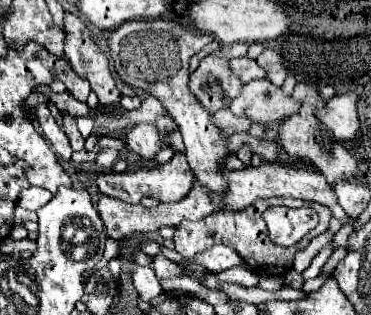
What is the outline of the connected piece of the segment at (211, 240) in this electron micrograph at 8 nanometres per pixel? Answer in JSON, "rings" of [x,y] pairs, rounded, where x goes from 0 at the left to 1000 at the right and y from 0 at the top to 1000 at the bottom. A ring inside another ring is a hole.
{"rings":[[[720,632],[720,638],[693,638],[687,651],[677,651],[677,663],[655,663],[644,676],[574,676],[569,689],[553,689],[553,695],[536,695],[536,702],[493,702],[477,727],[472,727],[472,746],[466,746],[466,765],[472,765],[472,790],[477,803],[493,816],[493,822],[515,822],[520,810],[585,778],[585,771],[601,771],[612,784],[628,784],[650,822],[666,835],[666,848],[698,873],[741,873],[741,879],[763,879],[784,841],[790,841],[790,810],[795,797],[822,787],[844,752],[865,746],[881,721],[887,721],[887,702],[892,702],[892,670],[871,651],[849,651],[849,644],[833,644],[833,638],[811,638],[811,632]],[[741,651],[763,651],[763,657],[838,657],[854,670],[860,683],[860,714],[854,727],[844,727],[838,740],[830,740],[801,778],[784,787],[752,784],[741,771],[730,771],[725,759],[725,733],[720,733],[720,714],[709,702],[709,670],[725,663],[725,657],[741,657]]]}

